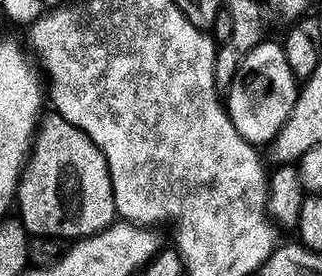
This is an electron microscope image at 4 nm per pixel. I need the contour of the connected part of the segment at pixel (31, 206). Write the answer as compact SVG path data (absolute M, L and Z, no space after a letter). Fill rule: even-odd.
M52 111L41 116L32 148L16 187L18 216L29 234L49 239L79 239L102 231L117 220L114 187L102 151L74 123Z

